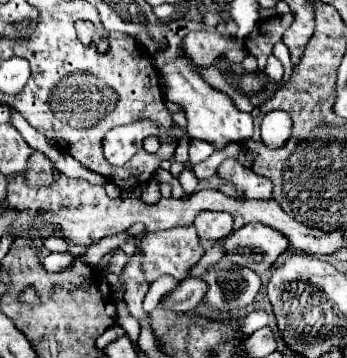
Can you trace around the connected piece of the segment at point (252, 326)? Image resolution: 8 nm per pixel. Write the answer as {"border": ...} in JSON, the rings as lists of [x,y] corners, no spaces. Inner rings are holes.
{"border":[[[253,311],[253,313],[249,313],[249,315],[245,317],[243,329],[245,329],[245,333],[251,335],[253,331],[261,329],[265,323],[269,323],[269,315],[267,315],[265,311]]]}

